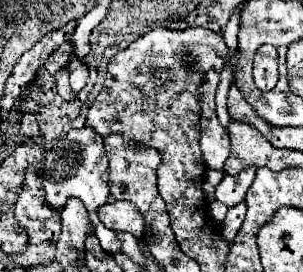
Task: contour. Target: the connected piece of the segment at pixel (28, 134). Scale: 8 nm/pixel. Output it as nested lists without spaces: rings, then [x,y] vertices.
[[[32,113],[22,115],[22,127],[20,127],[19,134],[26,137],[26,139],[37,139],[40,136],[38,121]]]

